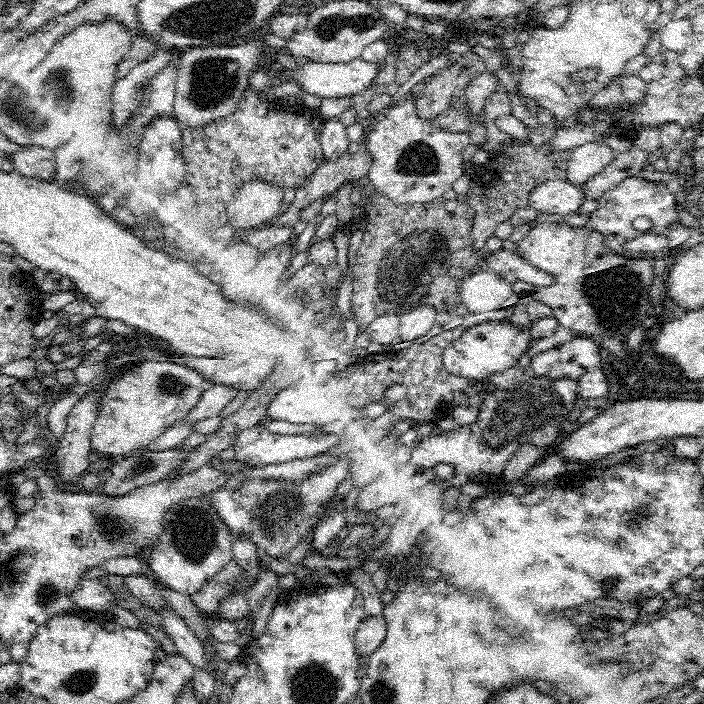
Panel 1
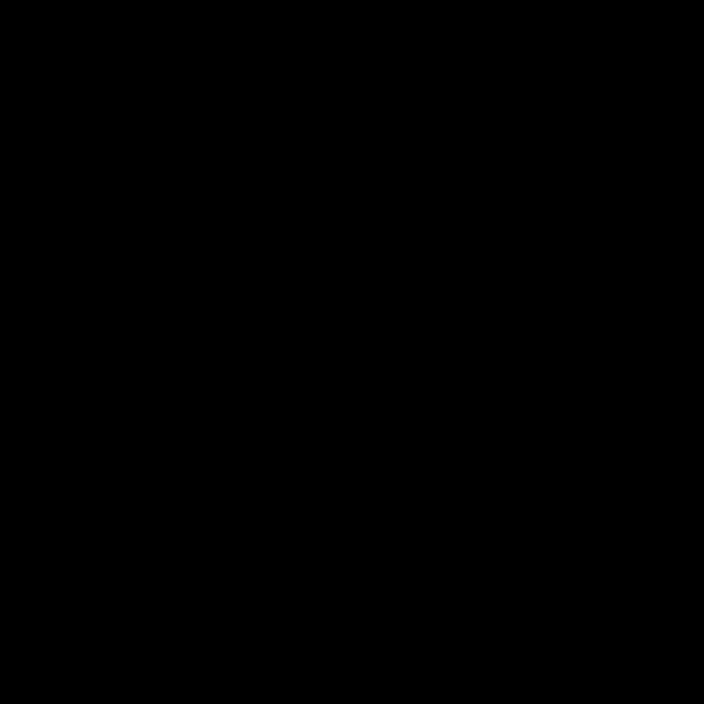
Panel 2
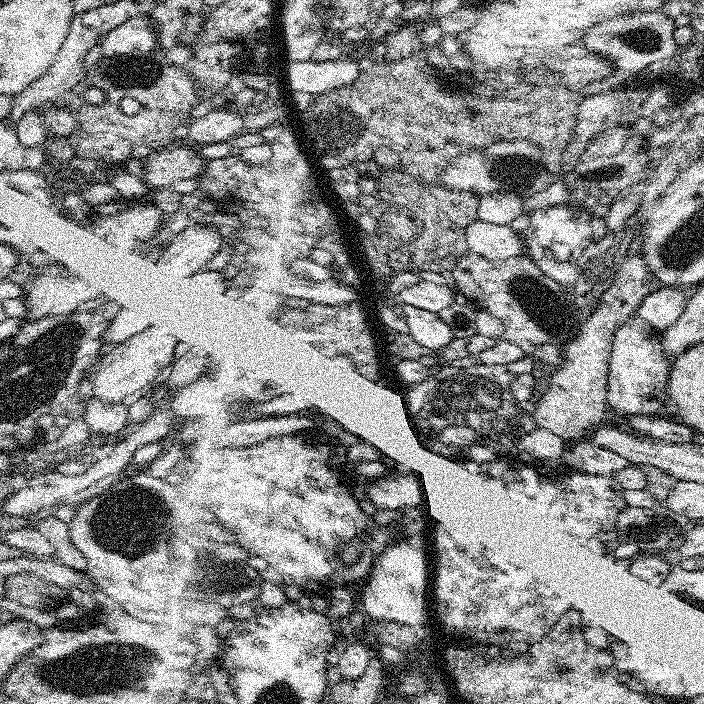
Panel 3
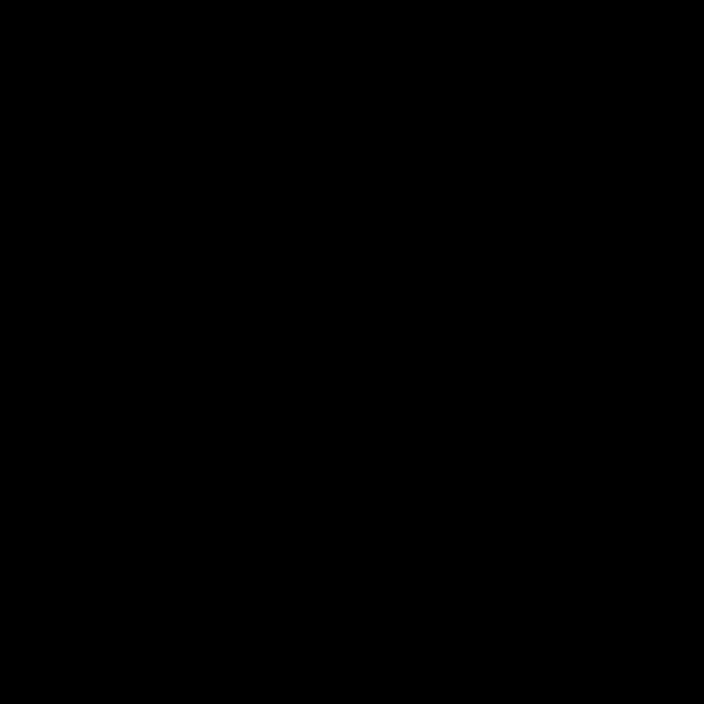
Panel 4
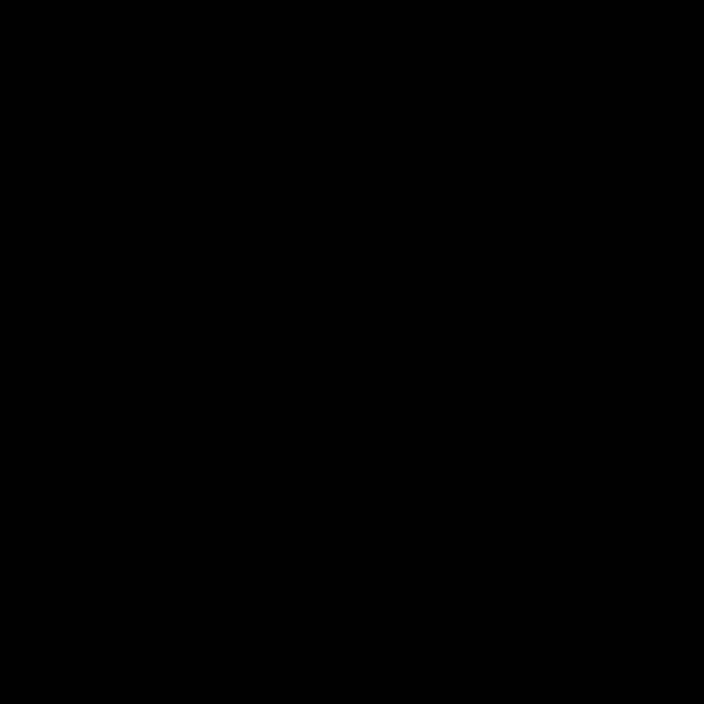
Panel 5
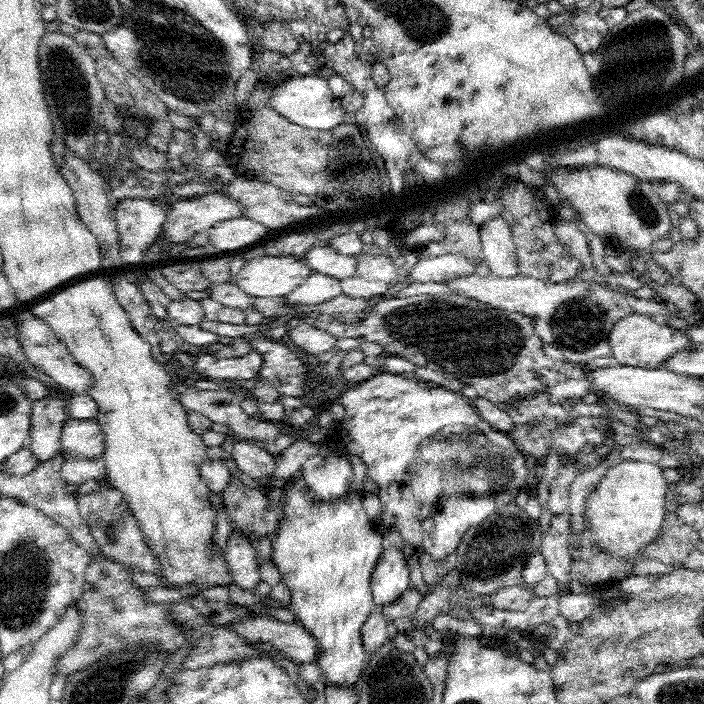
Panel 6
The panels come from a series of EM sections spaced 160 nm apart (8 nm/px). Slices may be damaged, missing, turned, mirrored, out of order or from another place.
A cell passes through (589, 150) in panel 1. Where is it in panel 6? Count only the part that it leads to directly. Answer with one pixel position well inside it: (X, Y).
(237, 236)

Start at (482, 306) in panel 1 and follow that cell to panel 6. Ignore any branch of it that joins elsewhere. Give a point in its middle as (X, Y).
(269, 278)

